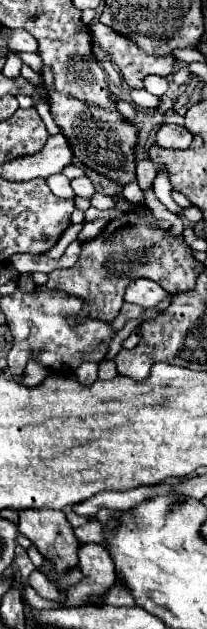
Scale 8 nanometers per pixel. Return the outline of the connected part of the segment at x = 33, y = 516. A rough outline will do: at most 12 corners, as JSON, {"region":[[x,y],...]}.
{"region":[[23,509],[19,533],[65,571],[79,541],[63,511]]}

